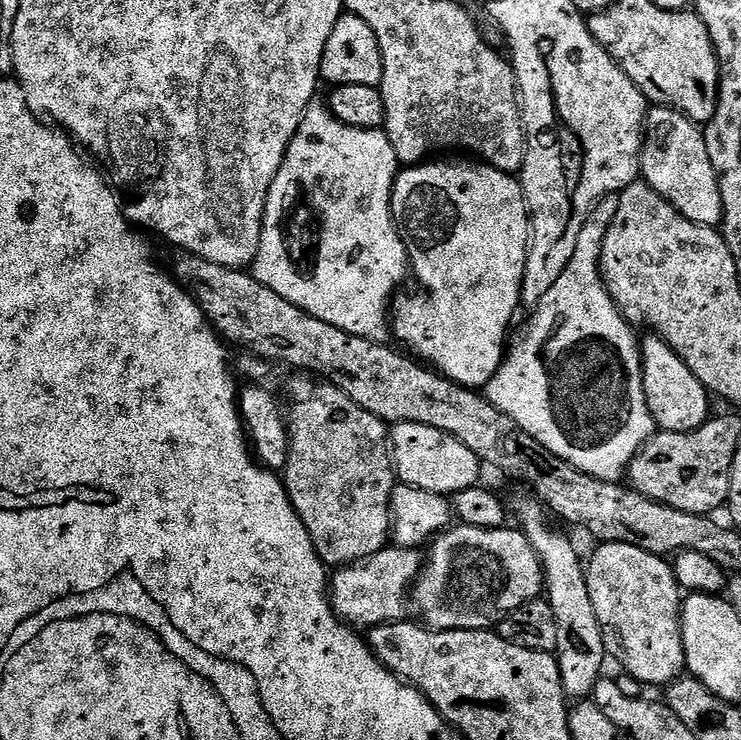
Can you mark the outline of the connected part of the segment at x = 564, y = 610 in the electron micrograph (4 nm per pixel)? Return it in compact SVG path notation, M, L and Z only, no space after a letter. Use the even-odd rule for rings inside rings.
M529 498L521 502L519 527L544 567L546 599L554 610L554 619L558 621L558 646L554 655L559 662L565 695L572 700L587 699L603 675L606 653L602 630L598 626L598 614L594 614L594 602L590 602L582 556L580 560L575 546L562 533L551 532L544 525L544 516L546 509L539 500Z

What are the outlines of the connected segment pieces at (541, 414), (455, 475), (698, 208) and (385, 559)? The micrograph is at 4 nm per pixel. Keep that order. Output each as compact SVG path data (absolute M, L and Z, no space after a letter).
M619 195L607 196L593 206L592 213L586 218L586 222L582 226L582 234L578 234L578 247L574 249L574 258L570 258L570 266L566 266L566 270L562 270L562 275L559 276L558 282L554 282L554 286L548 291L546 298L542 298L542 302L538 302L538 306L531 309L529 316L532 317L529 318L524 333L516 341L513 339L507 345L506 355L502 363L500 363L500 369L494 374L494 378L490 378L486 389L489 402L494 406L498 406L498 410L502 410L502 414L514 418L514 422L518 422L518 426L522 430L526 430L526 434L530 434L530 438L542 442L542 446L546 446L546 450L550 450L550 454L558 454L558 458L570 462L570 466L574 466L594 478L613 482L619 481L625 475L628 465L632 463L632 459L640 453L644 443L652 439L657 431L656 423L646 406L646 396L642 390L638 336L636 340L635 334L632 333L635 332L633 325L629 324L623 314L616 309L616 303L610 298L607 290L604 289L604 281L600 278L602 242L606 238L606 230L610 226L610 222L614 222L614 214L618 214L619 201Z
M418 422L391 425L390 451L397 481L418 490L430 490L450 498L458 490L474 488L481 483L482 465L474 450L470 450L470 446L462 446L462 442L450 434L434 430L434 426L422 426Z
M659 106L649 111L640 150L640 176L643 183L662 194L662 198L666 198L674 210L690 218L690 222L716 228L723 221L722 194L710 153L706 151L704 133L681 112Z
M389 546L356 564L335 569L330 580L332 610L349 626L371 630L377 624L395 624L410 612L410 593L420 575L422 556L415 548Z

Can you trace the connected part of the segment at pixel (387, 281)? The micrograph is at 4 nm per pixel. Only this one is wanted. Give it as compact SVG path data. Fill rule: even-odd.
M313 103L305 114L304 121L298 126L286 150L282 166L268 191L262 222L262 238L256 260L250 265L251 275L255 276L258 282L262 282L262 286L270 286L274 294L282 294L286 302L294 302L294 306L314 314L314 318L322 318L322 322L330 322L330 326L338 326L338 330L346 330L346 334L354 334L358 338L383 341L384 335L387 337L390 332L390 301L397 291L396 284L402 283L404 275L407 277L410 272L408 251L403 238L400 237L396 220L392 217L392 187L396 181L397 171L398 161L394 154L394 146L390 146L387 132L378 128L351 128L338 118L334 118L323 103Z

